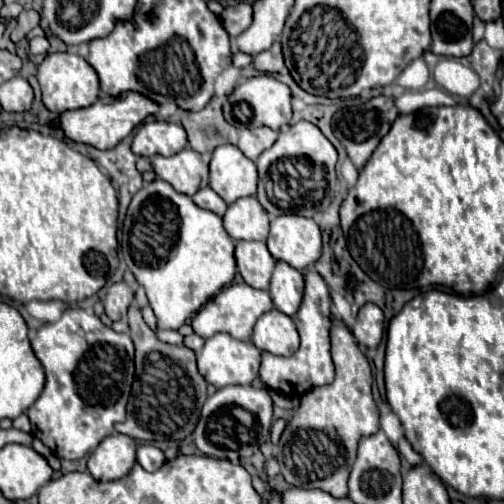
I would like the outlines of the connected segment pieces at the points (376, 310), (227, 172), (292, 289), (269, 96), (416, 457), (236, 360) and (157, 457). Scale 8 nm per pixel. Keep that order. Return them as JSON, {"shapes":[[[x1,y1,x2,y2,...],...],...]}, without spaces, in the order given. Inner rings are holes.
{"shapes":[[[365,304,357,314,357,324,353,328,355,340,365,348,377,348,383,338,385,316,377,304]],[[217,146,209,162,209,186,227,202,253,196,257,186,257,166,237,146]],[[287,262,275,264,269,294,277,310,281,310,287,316,293,316,301,304,303,288,305,288,303,274,299,270,289,266]],[[269,74,247,78,229,94,227,102,223,104,223,116,229,124,237,128,269,126,273,130,279,130,283,124,289,124,291,120,291,90,287,84,279,82],[243,102,249,106,249,110,243,110]],[[402,439,398,443,400,454,411,464,419,465,423,464,422,457,413,449,411,444,406,440]],[[215,334,205,340,205,346,197,358,197,364,203,378,217,388,251,384,257,378,257,372,261,366,261,350,253,342,241,342,231,338,229,334]],[[141,444,137,448,137,462,147,470,147,472,155,472,165,464,165,454,151,446,151,444]]]}

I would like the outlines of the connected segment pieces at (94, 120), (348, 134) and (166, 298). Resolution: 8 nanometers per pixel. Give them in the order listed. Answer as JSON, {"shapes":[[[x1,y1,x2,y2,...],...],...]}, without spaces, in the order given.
{"shapes":[[[125,92,119,98,103,98,87,108,61,112,59,118,49,122,49,126,61,128,65,132,65,136,75,142,91,144,99,150,109,150,109,148,115,148,125,136,129,136,131,130,135,126,139,126,155,110,157,110,157,106,149,98,143,98,141,94,135,94,135,92]],[[387,96,371,98,369,102,355,106,355,108,343,108,333,116,333,132,339,138,339,142,345,146,345,150,357,170,361,170,367,164,369,156,373,154,373,150,377,148,381,138,389,132,389,128,397,116,399,116,399,112,397,112,393,100]],[[161,178,145,184,129,204,121,252,127,268,145,288,157,316,157,328,179,330,209,298,235,278,235,242,225,232,221,216,195,206,195,202,173,190]]]}

